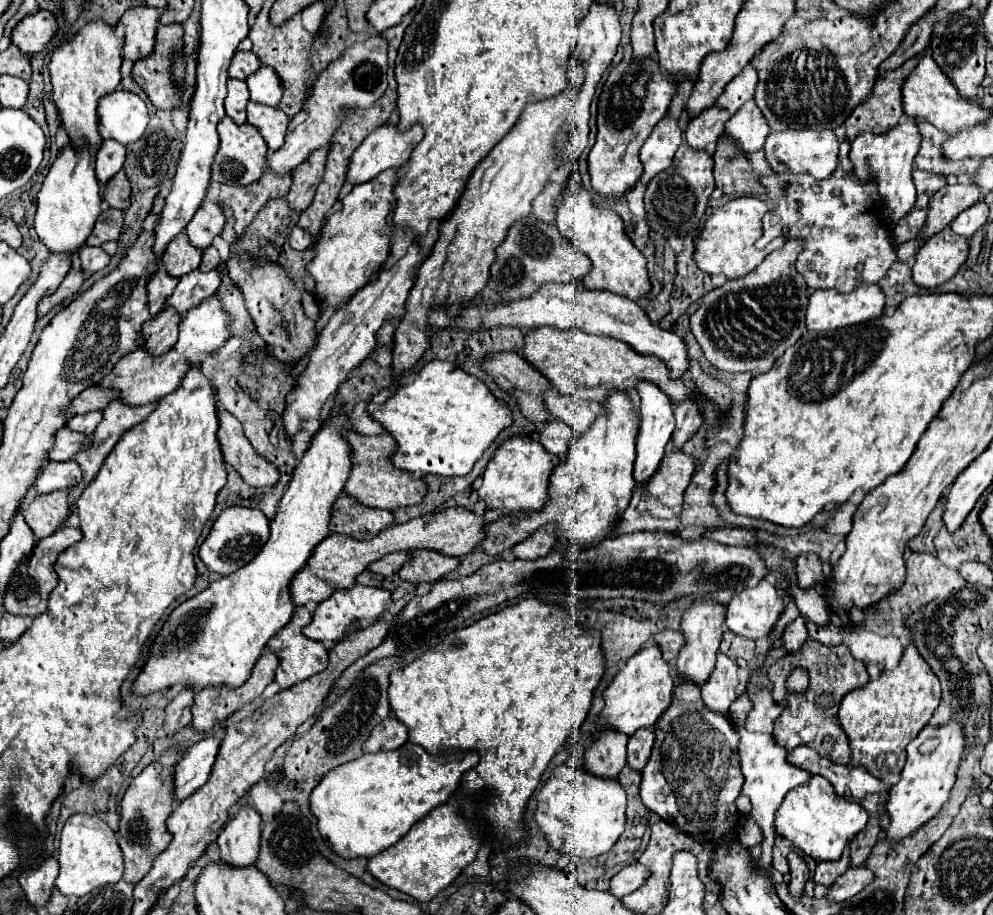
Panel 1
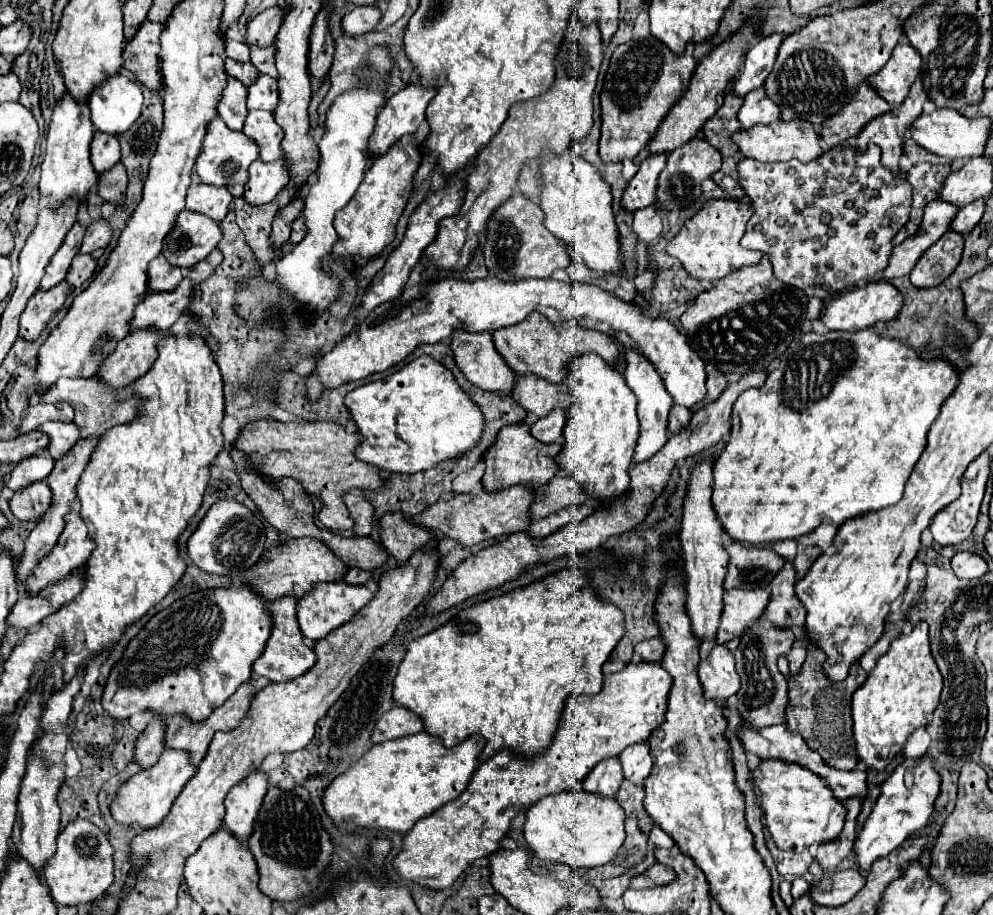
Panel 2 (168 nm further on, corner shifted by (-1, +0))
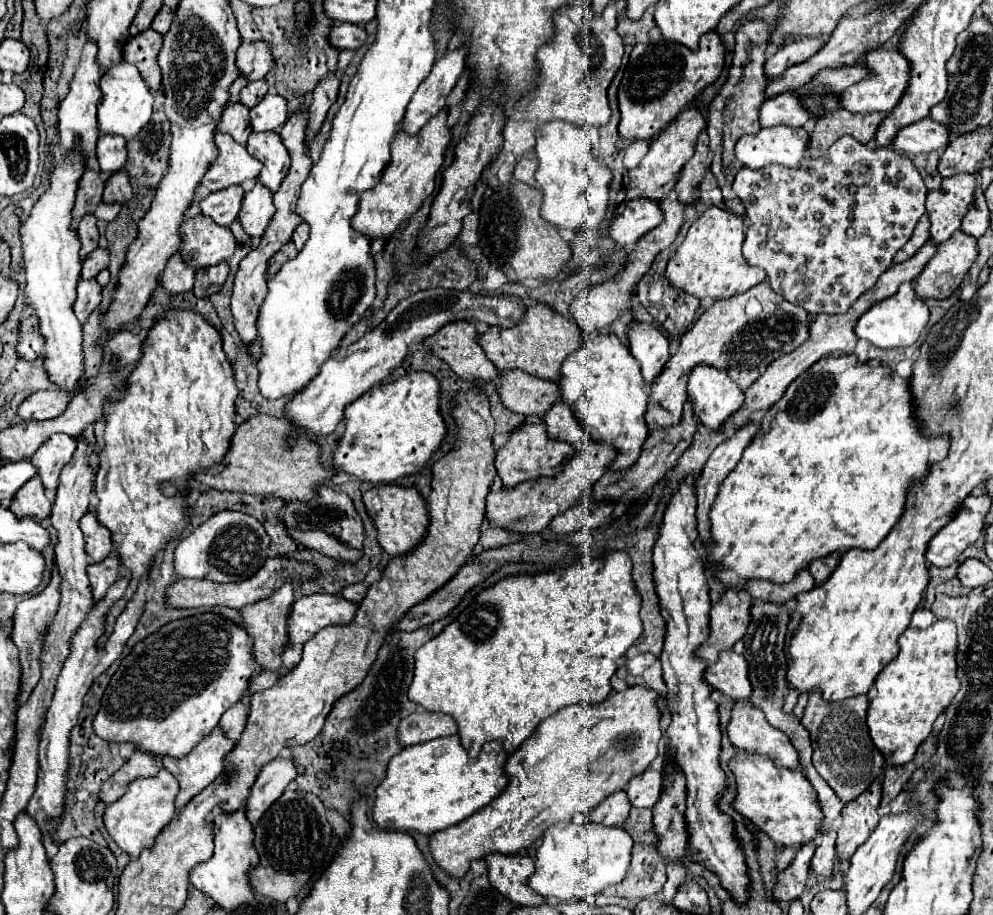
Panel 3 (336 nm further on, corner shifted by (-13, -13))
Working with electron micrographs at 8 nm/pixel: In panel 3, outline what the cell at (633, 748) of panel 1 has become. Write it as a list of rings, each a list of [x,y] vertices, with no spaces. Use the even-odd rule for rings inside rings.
[[[648,768],[644,774],[638,774],[628,784],[628,800],[636,808],[654,808],[662,790],[662,774],[654,768]]]

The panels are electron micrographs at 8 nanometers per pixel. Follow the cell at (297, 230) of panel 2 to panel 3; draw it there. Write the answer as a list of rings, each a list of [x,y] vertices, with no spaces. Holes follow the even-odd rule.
[[[302,222],[296,230],[294,230],[294,234],[292,234],[292,242],[294,242],[294,246],[300,250],[302,246],[304,246],[304,242],[308,240],[308,224],[306,222]]]

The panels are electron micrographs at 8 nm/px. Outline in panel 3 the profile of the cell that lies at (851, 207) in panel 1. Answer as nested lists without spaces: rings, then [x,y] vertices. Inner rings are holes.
[[[850,136],[838,138],[838,142],[834,142],[834,146],[830,146],[828,154],[822,158],[804,158],[802,166],[798,166],[798,168],[786,168],[786,166],[766,166],[762,170],[740,168],[738,174],[734,176],[732,190],[746,206],[748,230],[746,230],[746,240],[744,240],[744,258],[748,260],[748,264],[760,266],[766,272],[766,278],[776,294],[780,294],[782,298],[786,298],[792,304],[802,306],[810,314],[822,314],[822,312],[844,314],[860,294],[864,294],[866,290],[870,290],[876,284],[880,274],[884,274],[886,268],[890,268],[896,252],[910,240],[914,226],[918,224],[918,220],[924,214],[924,200],[928,194],[918,168],[912,164],[912,160],[906,154],[898,154],[890,148],[868,148],[866,144],[862,144]]]

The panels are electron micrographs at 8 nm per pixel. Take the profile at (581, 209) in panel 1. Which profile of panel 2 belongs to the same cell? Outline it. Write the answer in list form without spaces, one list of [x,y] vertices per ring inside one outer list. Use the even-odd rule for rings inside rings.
[[[574,145],[560,157],[546,155],[542,159],[542,181],[544,189],[540,205],[546,215],[546,229],[572,247],[574,255],[580,257],[588,269],[620,277],[624,271],[624,255],[612,211],[612,193],[600,173],[578,153]]]

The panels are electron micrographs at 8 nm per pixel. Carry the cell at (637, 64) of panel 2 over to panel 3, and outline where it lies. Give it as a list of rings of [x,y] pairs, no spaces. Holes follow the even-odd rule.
[[[716,30],[714,34],[704,34],[700,38],[698,50],[686,50],[686,46],[678,46],[678,42],[672,40],[636,44],[618,88],[622,112],[620,134],[628,140],[638,140],[662,132],[682,112],[682,108],[698,98],[706,86],[718,80],[724,66],[724,54],[726,48]]]

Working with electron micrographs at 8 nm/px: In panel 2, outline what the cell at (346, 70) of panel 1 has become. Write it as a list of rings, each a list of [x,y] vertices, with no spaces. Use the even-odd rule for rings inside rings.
[[[282,157],[272,163],[256,159],[250,165],[250,179],[244,187],[244,197],[252,205],[270,203],[286,187],[286,181],[290,181],[290,173],[286,173],[286,161],[282,161]]]

